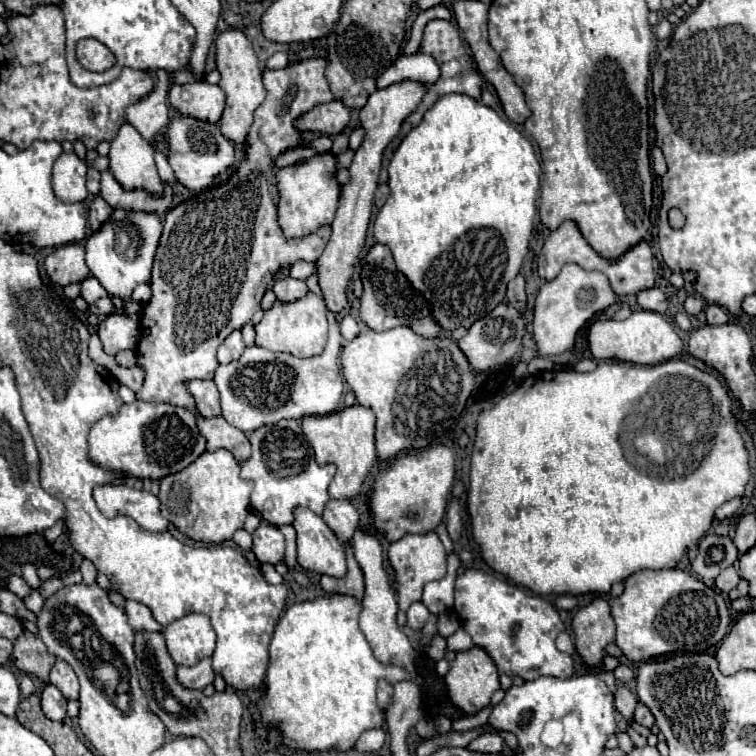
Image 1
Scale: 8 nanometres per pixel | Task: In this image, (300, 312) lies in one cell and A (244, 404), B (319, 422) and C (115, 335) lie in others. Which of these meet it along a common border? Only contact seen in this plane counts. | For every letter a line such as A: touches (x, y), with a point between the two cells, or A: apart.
A: touches (300, 356)
B: apart
C: apart

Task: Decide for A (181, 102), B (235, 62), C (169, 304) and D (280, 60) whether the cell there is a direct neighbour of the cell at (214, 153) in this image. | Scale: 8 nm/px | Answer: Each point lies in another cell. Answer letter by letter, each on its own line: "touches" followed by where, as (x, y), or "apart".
A: touches (195, 117)
B: touches (223, 134)
C: touches (203, 189)
D: apart

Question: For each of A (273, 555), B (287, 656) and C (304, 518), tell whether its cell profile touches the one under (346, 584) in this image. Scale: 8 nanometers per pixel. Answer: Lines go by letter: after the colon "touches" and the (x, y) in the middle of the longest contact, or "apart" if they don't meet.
A: apart
B: touches (343, 594)
C: touches (345, 562)

